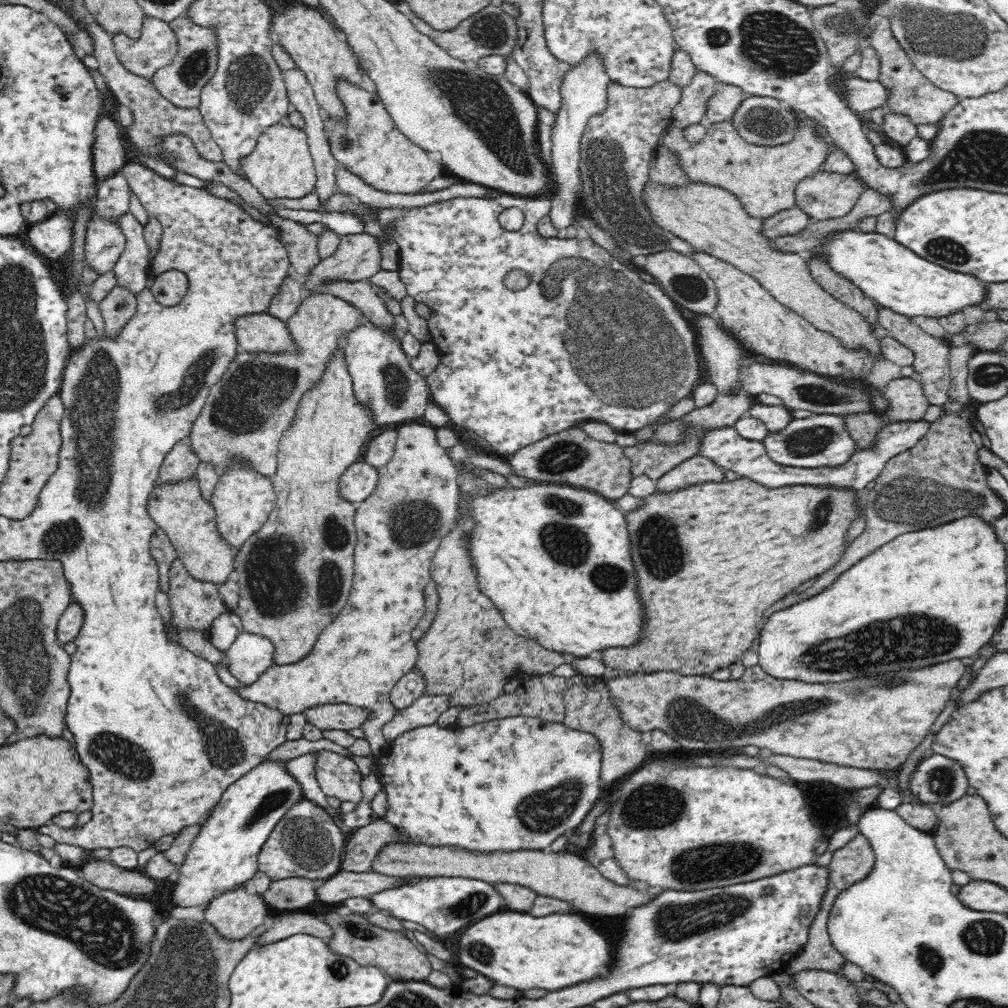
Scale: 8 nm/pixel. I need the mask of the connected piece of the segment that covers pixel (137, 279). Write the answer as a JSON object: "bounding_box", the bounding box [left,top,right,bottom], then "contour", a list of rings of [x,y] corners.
{"bounding_box":[114,210,152,295],"contour":[[[129,210],[116,218],[116,225],[125,235],[125,250],[121,264],[114,269],[118,275],[118,285],[130,287],[136,295],[148,285],[146,268],[152,252],[144,237],[144,226]]]}

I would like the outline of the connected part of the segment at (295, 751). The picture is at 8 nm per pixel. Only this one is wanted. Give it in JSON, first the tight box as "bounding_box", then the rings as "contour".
{"bounding_box":[260,737,356,763],"contour":[[[302,737],[298,738],[298,740],[286,740],[284,744],[280,744],[278,748],[274,748],[272,752],[266,754],[260,763],[264,763],[266,761],[282,761],[284,763],[290,759],[294,759],[298,756],[320,749],[332,750],[352,759],[356,757],[356,755],[349,751],[348,748],[343,747],[328,738],[323,737],[319,740],[309,741]]]}

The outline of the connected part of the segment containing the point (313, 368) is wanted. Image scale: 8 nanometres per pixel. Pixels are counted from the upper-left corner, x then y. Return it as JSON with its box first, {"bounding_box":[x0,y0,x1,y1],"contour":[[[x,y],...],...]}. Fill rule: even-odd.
{"bounding_box":[188,292,363,478],"contour":[[[322,292],[305,296],[296,312],[285,320],[292,337],[293,351],[277,353],[249,353],[238,350],[231,360],[227,372],[220,380],[212,385],[210,394],[206,399],[202,412],[195,420],[192,433],[188,440],[198,452],[201,460],[212,462],[218,474],[222,474],[234,456],[243,456],[251,463],[257,472],[270,478],[277,470],[278,447],[284,429],[292,424],[299,400],[310,386],[312,386],[324,370],[325,364],[335,351],[337,340],[340,336],[357,328],[363,322],[363,317],[357,308],[353,308],[345,300],[332,294]]]}

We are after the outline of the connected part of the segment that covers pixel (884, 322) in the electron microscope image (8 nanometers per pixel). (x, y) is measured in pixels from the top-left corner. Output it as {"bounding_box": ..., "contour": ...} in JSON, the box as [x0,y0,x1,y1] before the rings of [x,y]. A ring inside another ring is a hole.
{"bounding_box":[878,308,952,406],"contour":[[[889,308],[878,310],[879,326],[886,328],[889,336],[902,346],[908,348],[913,354],[911,366],[915,370],[915,377],[922,387],[925,400],[932,406],[941,406],[948,400],[948,391],[951,387],[952,375],[950,375],[950,350],[951,343],[943,339],[938,339],[922,331],[920,327],[910,323],[906,315],[898,314]]]}

